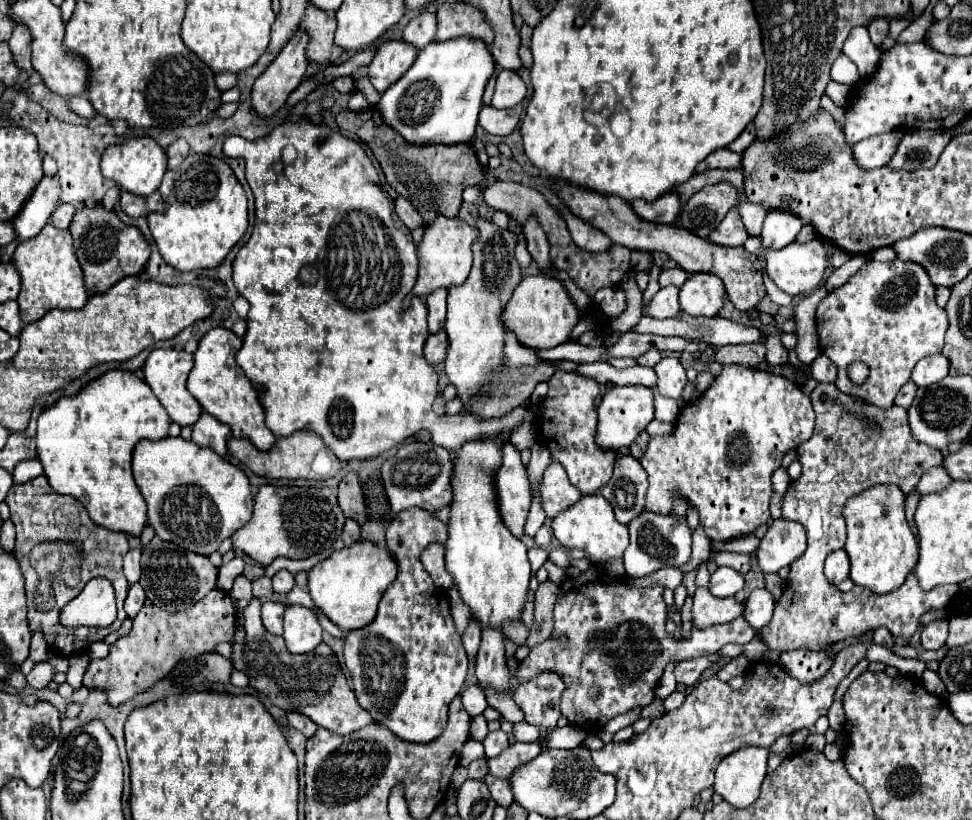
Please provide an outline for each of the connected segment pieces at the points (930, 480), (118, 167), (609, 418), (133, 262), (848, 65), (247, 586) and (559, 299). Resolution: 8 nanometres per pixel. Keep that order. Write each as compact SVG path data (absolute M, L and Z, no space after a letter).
M944 466L940 468L932 468L928 472L924 472L924 476L920 478L918 486L916 486L916 494L922 498L926 494L934 494L934 492L942 492L944 488L948 488L952 482L952 478L946 474Z
M132 138L124 144L108 146L102 156L102 174L114 180L122 190L138 196L150 196L158 190L162 176L166 172L166 152L156 144L154 138Z
M634 384L634 386L610 386L602 402L598 406L598 432L596 432L596 444L602 448L622 448L630 446L632 440L648 426L648 422L654 418L654 394L650 388Z
M84 206L74 214L70 234L74 238L74 248L78 262L84 270L86 288L90 294L102 294L126 276L136 276L144 270L150 258L150 246L136 226L126 226L116 212L104 206L88 208Z
M840 54L834 61L830 76L834 82L848 85L855 85L860 79L857 66L852 60L848 60L848 56L844 56L844 54Z
M240 576L234 582L234 588L230 590L230 598L238 610L244 610L248 606L248 602L252 600L252 582L246 576Z
M536 274L536 276L522 276L520 284L512 292L512 298L504 306L502 324L518 336L520 344L540 350L568 342L568 336L576 326L578 318L580 314L574 302L570 300L564 284L546 274Z

